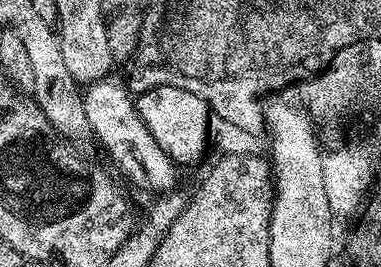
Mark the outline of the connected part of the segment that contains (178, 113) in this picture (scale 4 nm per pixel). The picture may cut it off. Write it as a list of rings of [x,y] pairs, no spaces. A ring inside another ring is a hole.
[[[154,86],[151,90],[137,95],[136,105],[140,112],[140,120],[144,120],[156,144],[160,144],[163,152],[179,167],[190,166],[205,156],[212,111],[200,96],[192,92],[184,92],[184,88]]]

